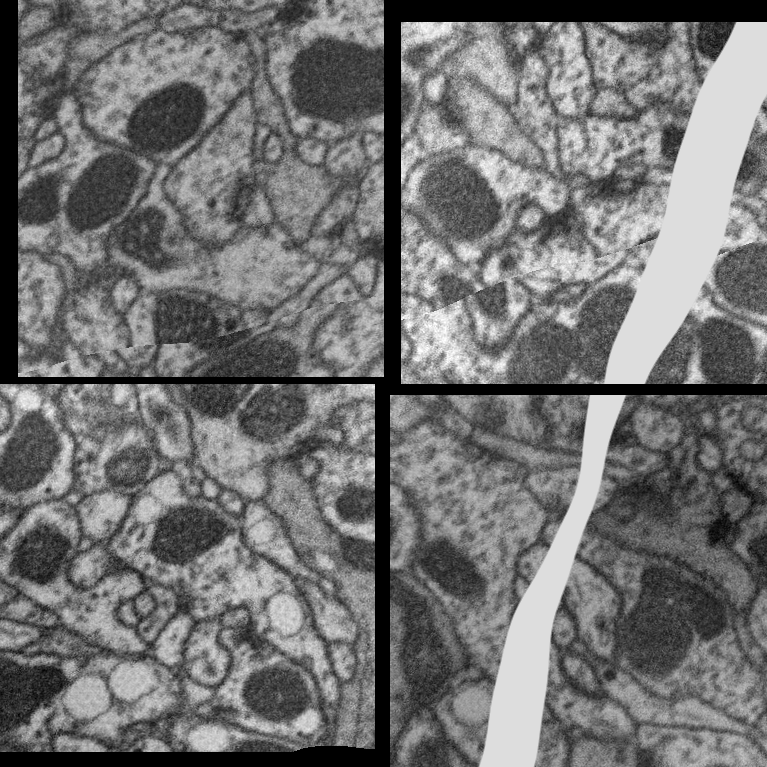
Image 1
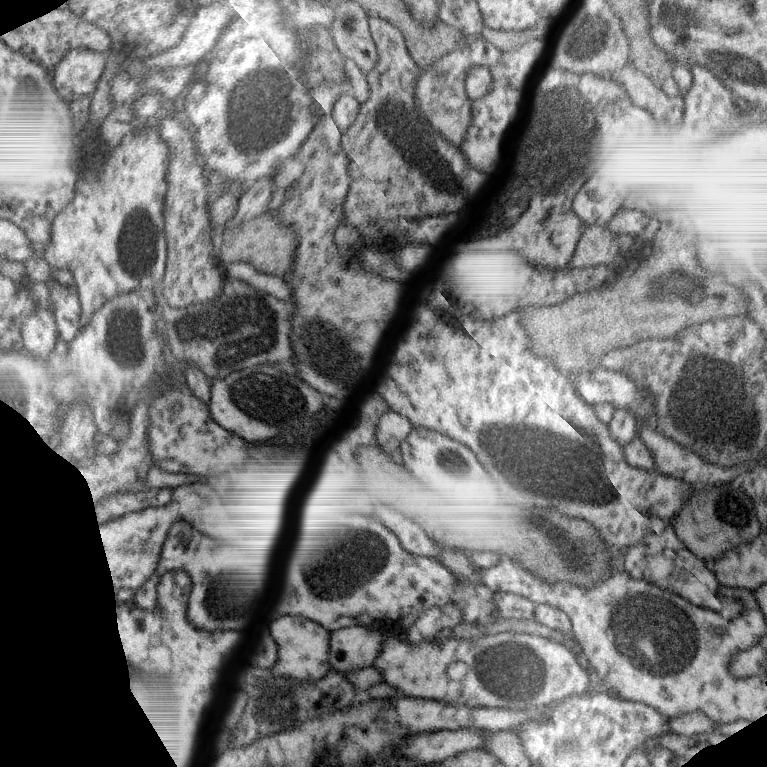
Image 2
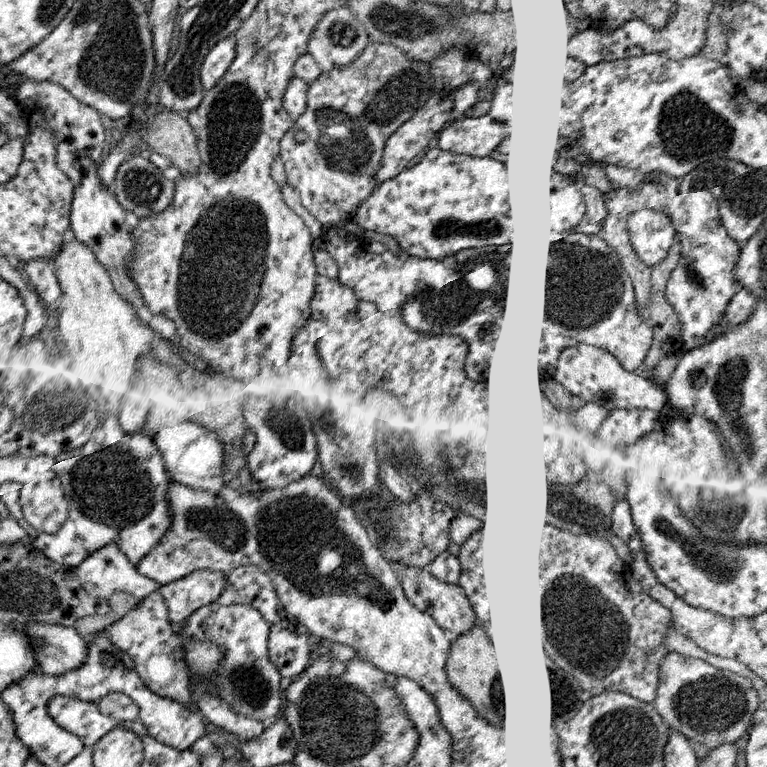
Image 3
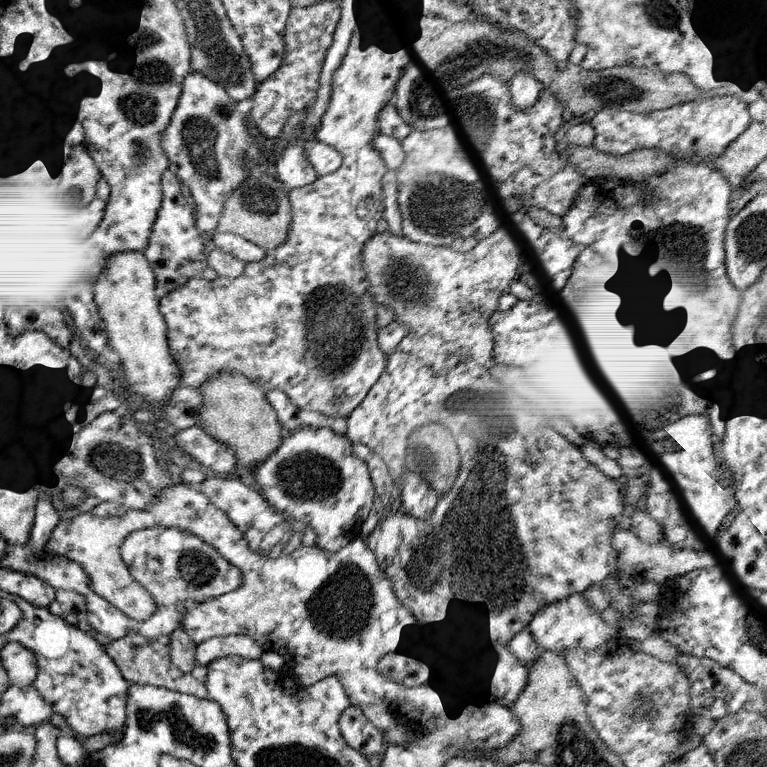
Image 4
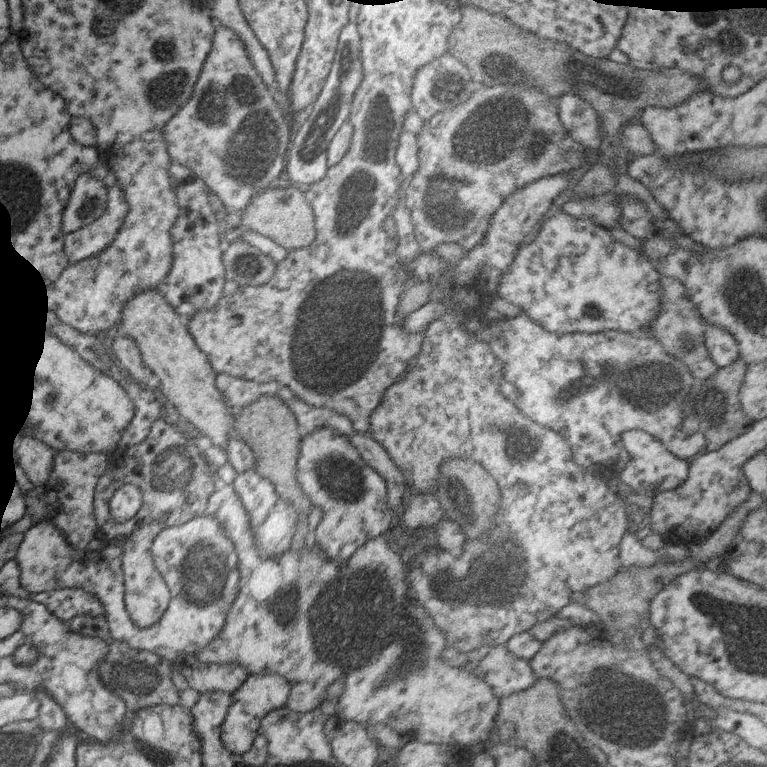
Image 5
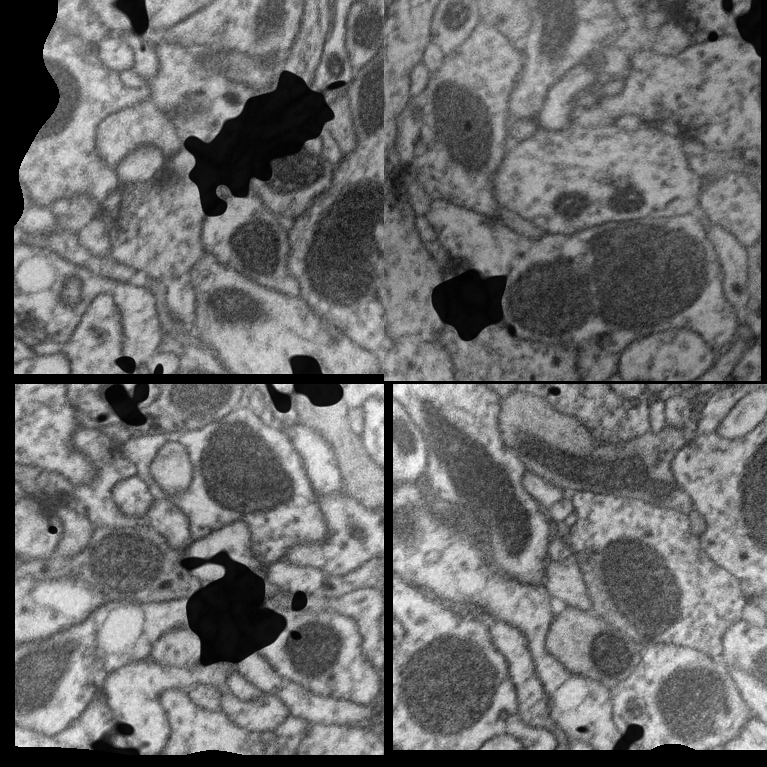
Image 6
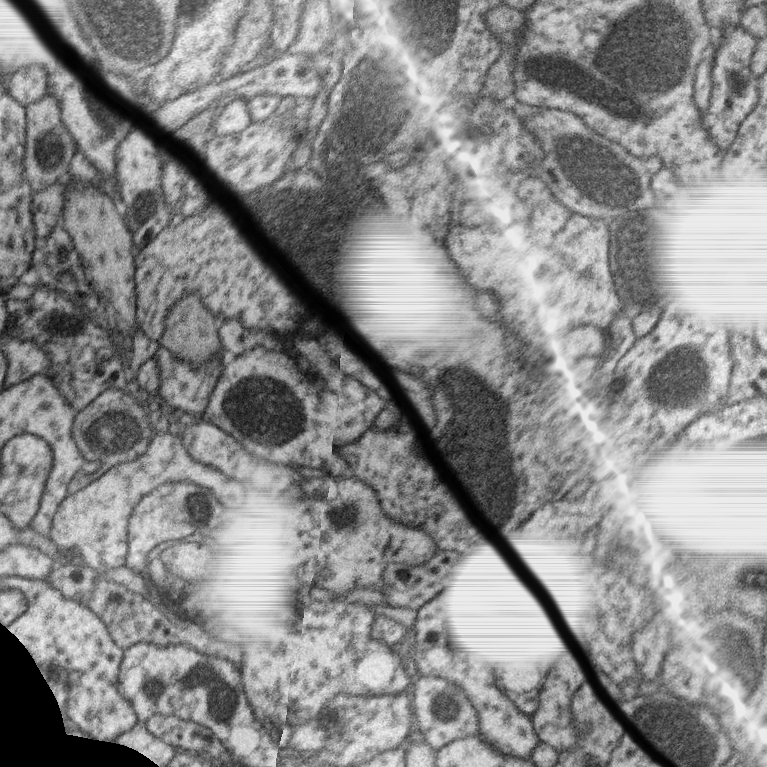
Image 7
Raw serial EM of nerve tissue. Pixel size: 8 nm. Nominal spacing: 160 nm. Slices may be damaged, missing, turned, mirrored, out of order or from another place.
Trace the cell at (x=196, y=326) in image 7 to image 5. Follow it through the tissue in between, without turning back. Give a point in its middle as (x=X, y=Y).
(x=268, y=425)

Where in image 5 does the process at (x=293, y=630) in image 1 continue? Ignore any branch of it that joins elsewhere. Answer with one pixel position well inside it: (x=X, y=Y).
(x=204, y=578)

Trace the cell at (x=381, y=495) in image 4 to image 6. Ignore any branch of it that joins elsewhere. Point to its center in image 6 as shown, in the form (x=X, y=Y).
(x=268, y=340)

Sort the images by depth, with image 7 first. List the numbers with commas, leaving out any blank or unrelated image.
7, 4, 5, 3, 6, 2, 1

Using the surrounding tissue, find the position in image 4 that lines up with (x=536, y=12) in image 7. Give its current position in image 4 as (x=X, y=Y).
(x=588, y=151)

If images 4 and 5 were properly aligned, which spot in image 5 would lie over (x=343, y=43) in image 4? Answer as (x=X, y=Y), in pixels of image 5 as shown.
(x=352, y=22)

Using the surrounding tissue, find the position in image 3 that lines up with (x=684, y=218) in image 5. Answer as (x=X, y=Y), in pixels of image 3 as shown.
(x=595, y=132)

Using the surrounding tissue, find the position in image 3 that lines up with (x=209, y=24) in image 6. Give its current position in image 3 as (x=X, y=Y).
(x=47, y=51)

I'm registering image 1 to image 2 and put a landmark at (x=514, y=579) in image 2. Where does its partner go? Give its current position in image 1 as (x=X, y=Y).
(x=336, y=613)

